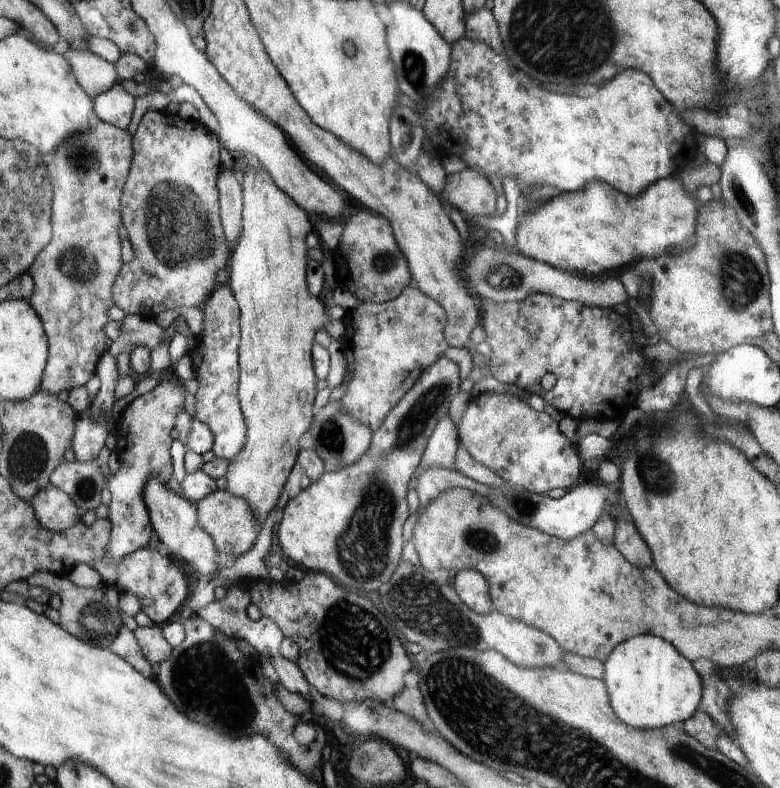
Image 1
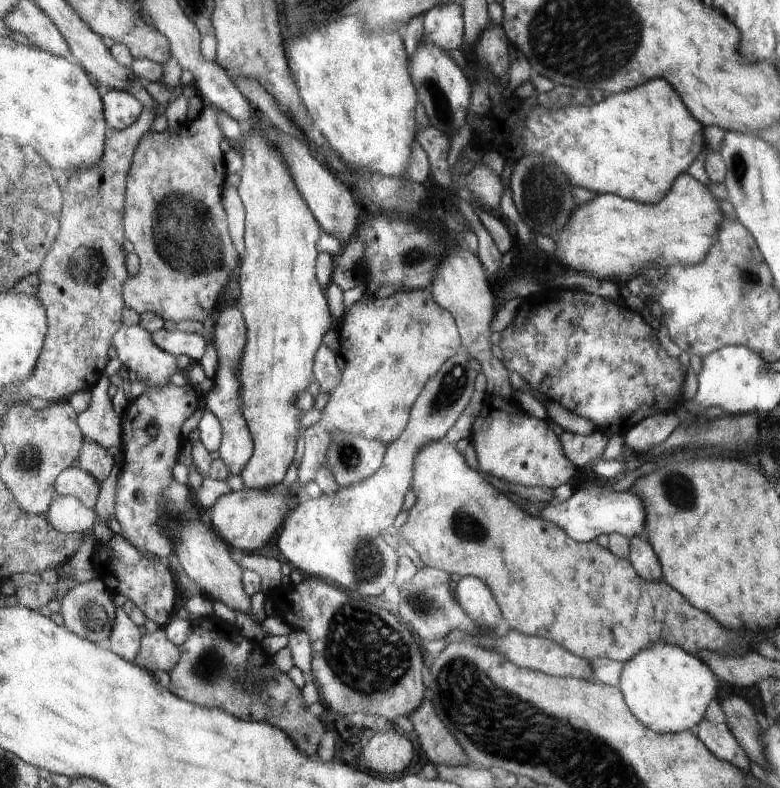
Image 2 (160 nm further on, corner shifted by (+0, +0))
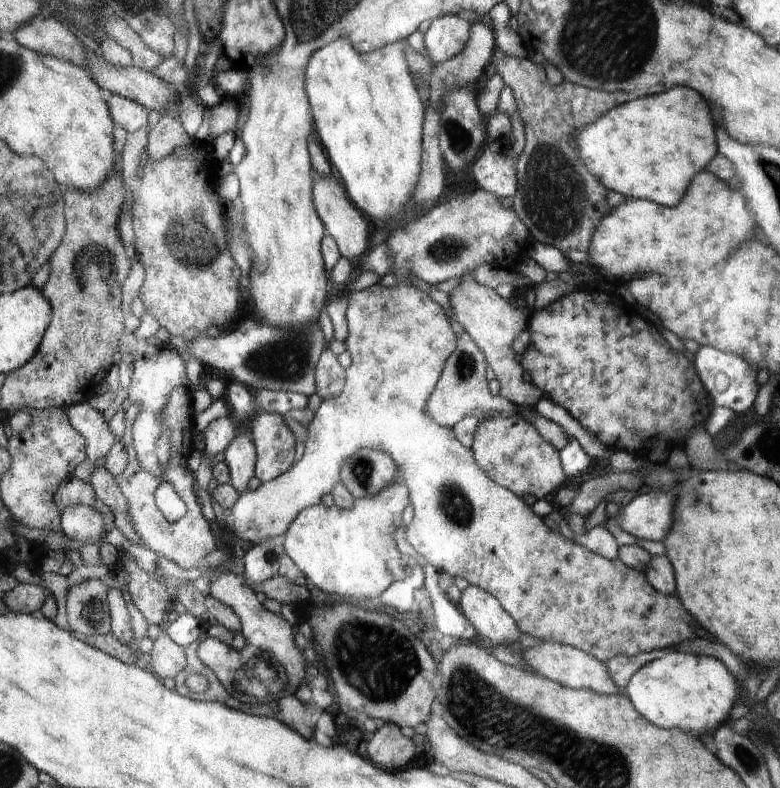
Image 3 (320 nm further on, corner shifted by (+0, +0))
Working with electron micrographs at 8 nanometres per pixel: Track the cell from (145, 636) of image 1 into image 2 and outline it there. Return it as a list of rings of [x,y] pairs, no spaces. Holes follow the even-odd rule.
[[[158,627],[154,633],[146,633],[141,638],[135,664],[153,674],[159,670],[170,674],[180,658],[180,648],[169,639],[163,627]]]

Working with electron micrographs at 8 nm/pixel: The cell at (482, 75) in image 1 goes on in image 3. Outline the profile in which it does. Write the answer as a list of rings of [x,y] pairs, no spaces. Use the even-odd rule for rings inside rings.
[[[678,86],[672,88],[672,90],[668,90],[668,92],[664,92],[664,94],[660,93],[658,96],[638,98],[638,100],[634,100],[634,102],[628,102],[628,104],[624,104],[624,106],[620,105],[609,110],[591,125],[575,133],[575,139],[577,140],[579,155],[582,157],[584,164],[589,168],[592,174],[595,174],[599,178],[599,182],[608,188],[608,190],[616,190],[616,192],[620,192],[620,194],[624,194],[624,196],[632,196],[632,199],[652,200],[652,202],[656,202],[656,204],[665,207],[675,207],[680,203],[687,188],[690,186],[691,180],[700,171],[706,170],[707,164],[718,154],[715,124],[712,122],[710,108],[708,108],[706,100],[702,100],[702,96],[698,96],[698,92],[694,92],[694,90],[690,90],[690,88],[678,88]]]

